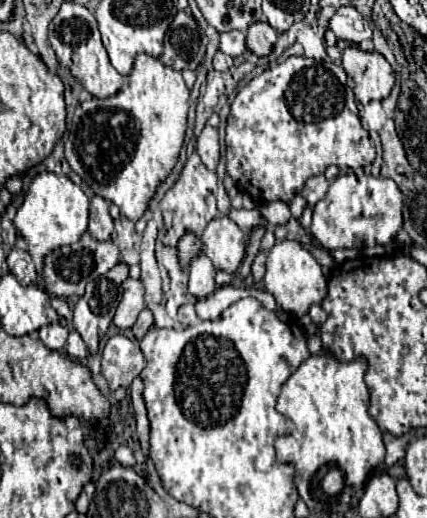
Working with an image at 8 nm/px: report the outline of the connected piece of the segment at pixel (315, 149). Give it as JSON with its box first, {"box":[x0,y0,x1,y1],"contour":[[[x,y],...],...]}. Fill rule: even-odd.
{"box":[225,57,375,205],"contour":[[[289,57],[287,61],[279,63],[277,67],[273,69],[267,69],[263,71],[261,75],[257,75],[253,81],[249,81],[235,97],[233,105],[231,105],[231,113],[229,113],[229,119],[227,119],[227,137],[225,137],[225,143],[227,143],[227,173],[231,175],[231,179],[237,183],[237,187],[241,191],[245,191],[251,199],[255,199],[257,205],[261,203],[267,203],[267,201],[275,201],[275,199],[283,199],[287,203],[291,203],[291,199],[301,191],[303,183],[313,177],[313,175],[321,175],[325,173],[325,169],[329,165],[339,165],[339,167],[349,167],[349,169],[357,169],[357,167],[365,167],[369,165],[373,159],[375,159],[375,145],[373,141],[369,139],[369,133],[361,127],[361,121],[359,121],[359,113],[357,113],[357,105],[355,105],[355,97],[353,97],[353,91],[349,89],[347,85],[347,75],[343,71],[343,67],[335,65],[331,61],[331,65],[325,65],[323,61],[313,61],[309,57]]]}

